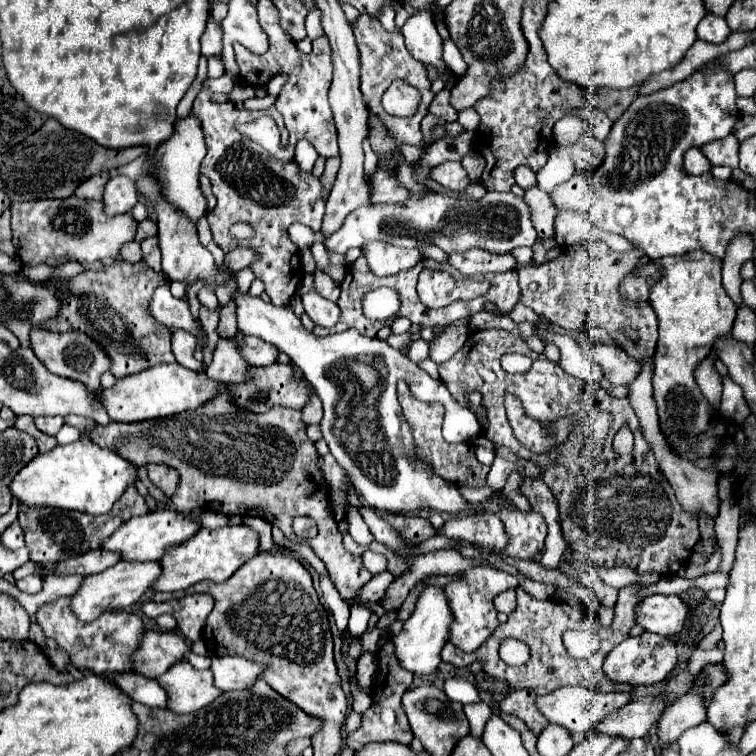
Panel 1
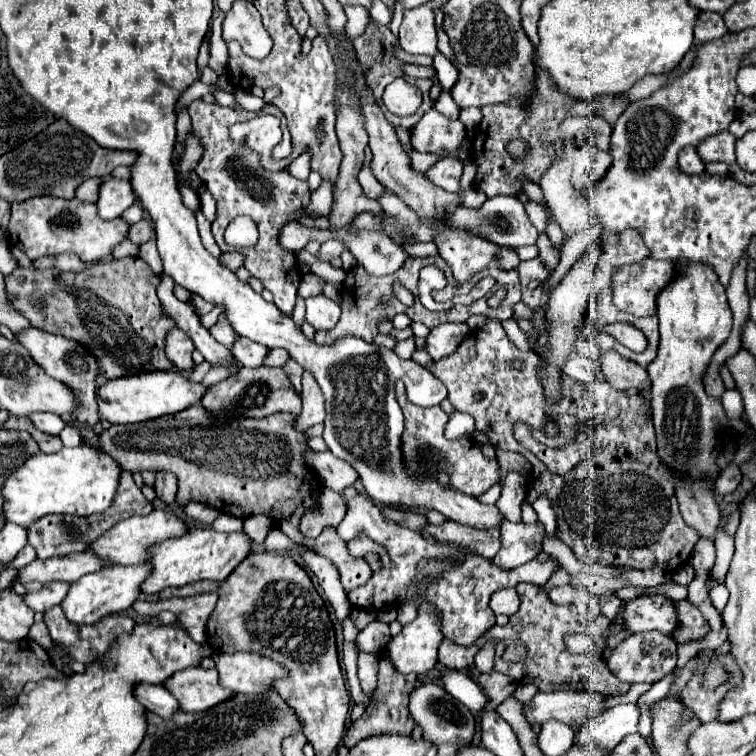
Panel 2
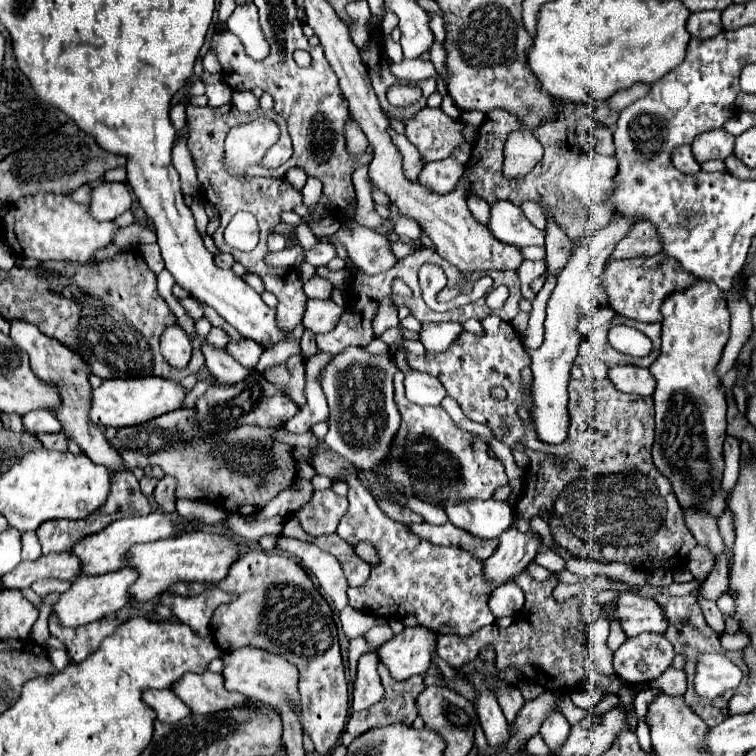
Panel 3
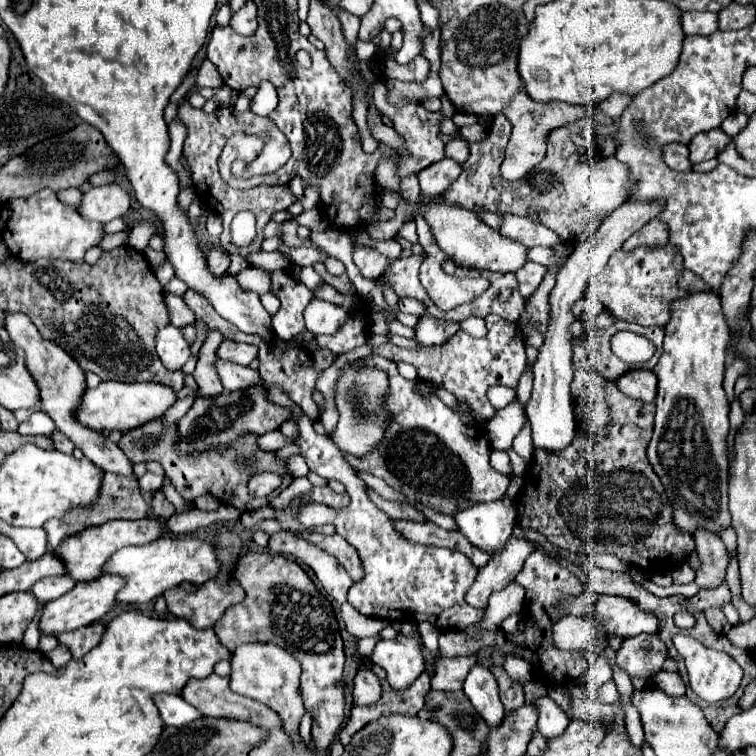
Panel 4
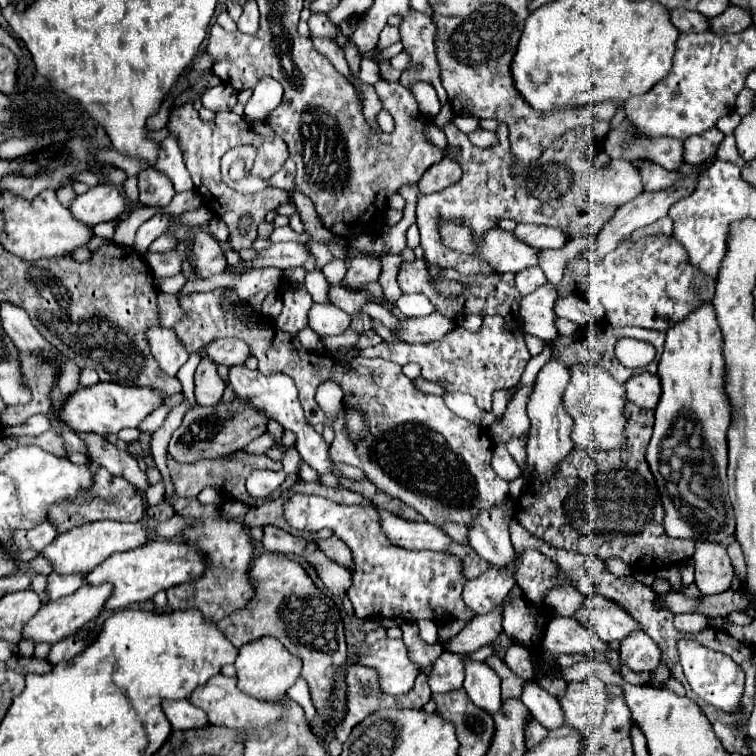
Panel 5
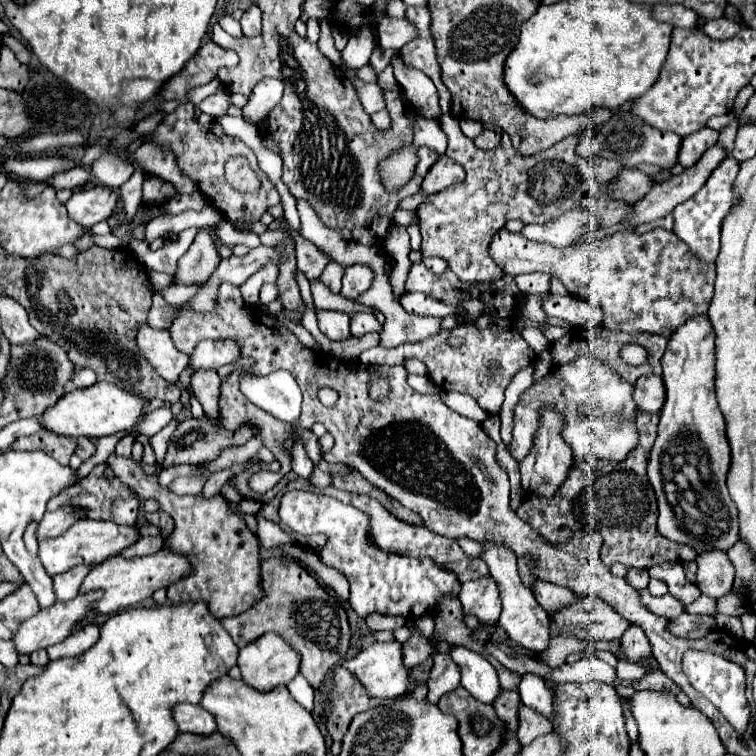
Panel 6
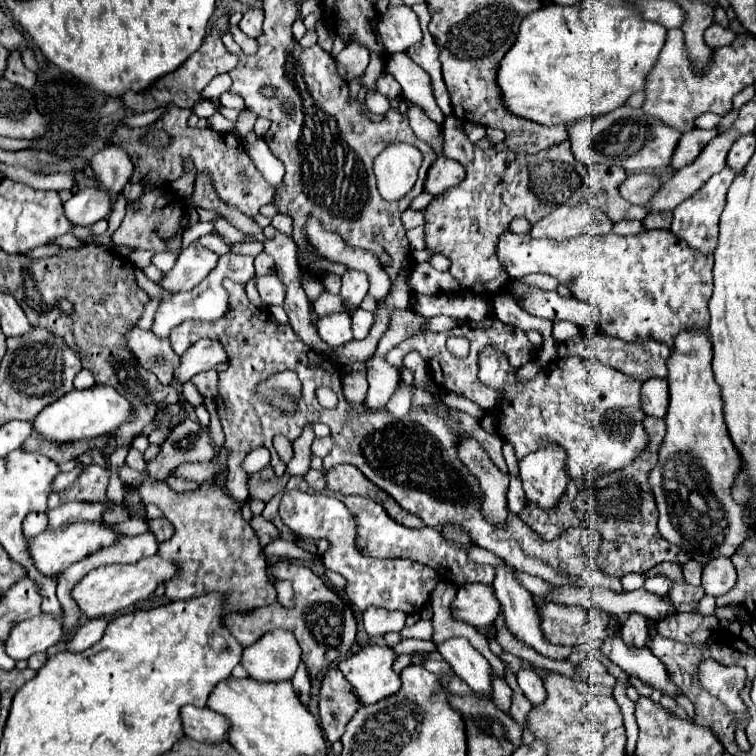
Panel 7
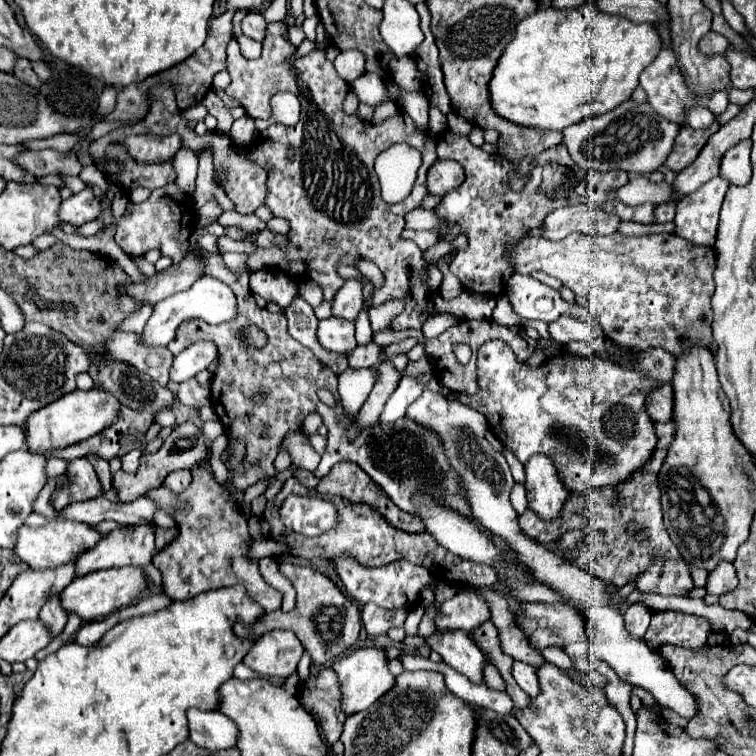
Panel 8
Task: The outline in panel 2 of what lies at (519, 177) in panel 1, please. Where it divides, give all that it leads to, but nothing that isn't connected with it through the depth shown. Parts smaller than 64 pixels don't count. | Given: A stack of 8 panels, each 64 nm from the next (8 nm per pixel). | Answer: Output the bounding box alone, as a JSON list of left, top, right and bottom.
[522,178,545,202]

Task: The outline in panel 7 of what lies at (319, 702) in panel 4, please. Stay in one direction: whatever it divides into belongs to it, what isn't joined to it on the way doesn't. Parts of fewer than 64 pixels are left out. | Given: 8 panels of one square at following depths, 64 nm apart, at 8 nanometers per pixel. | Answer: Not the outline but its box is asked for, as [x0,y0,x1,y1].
[224,560,356,678]

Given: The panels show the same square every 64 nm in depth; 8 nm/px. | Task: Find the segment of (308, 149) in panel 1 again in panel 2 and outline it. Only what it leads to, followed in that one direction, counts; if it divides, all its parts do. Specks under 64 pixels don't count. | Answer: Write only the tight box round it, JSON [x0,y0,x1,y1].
[288,152,312,180]

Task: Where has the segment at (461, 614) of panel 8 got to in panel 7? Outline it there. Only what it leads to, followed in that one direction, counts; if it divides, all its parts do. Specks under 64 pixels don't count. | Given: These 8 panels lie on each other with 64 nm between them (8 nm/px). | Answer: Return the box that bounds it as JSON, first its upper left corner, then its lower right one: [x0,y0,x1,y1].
[452,584,500,626]

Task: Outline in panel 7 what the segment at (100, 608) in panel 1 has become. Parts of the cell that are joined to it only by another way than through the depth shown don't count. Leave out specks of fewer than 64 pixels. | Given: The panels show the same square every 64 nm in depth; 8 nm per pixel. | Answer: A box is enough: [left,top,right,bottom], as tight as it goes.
[6,612,64,660]

